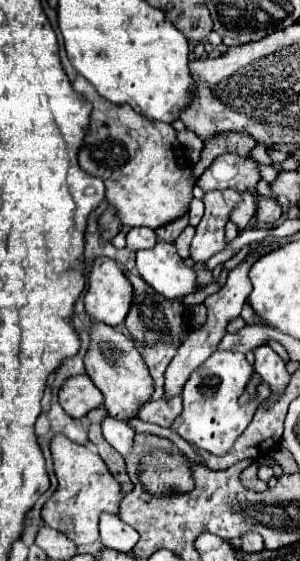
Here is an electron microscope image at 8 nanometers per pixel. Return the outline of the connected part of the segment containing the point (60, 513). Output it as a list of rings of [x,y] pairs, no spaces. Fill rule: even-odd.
[[[54,437],[52,445],[52,459],[54,471],[58,477],[58,489],[52,499],[42,509],[42,519],[48,527],[62,531],[72,539],[76,545],[92,545],[98,533],[98,519],[102,513],[116,513],[122,501],[122,491],[118,481],[106,469],[106,463],[96,455],[90,453],[86,447],[70,441],[68,437]]]

